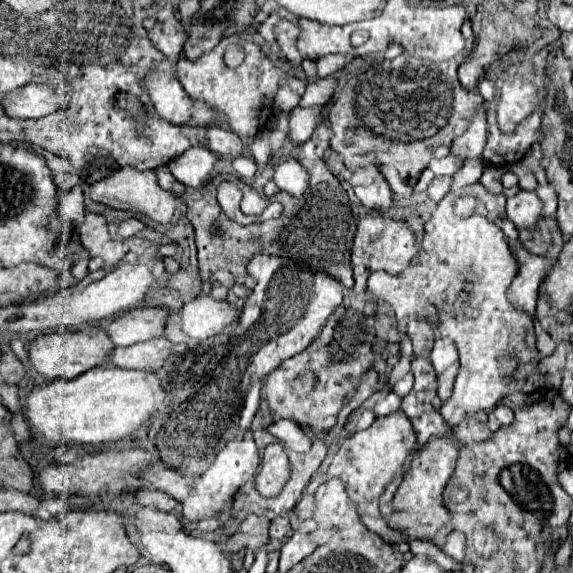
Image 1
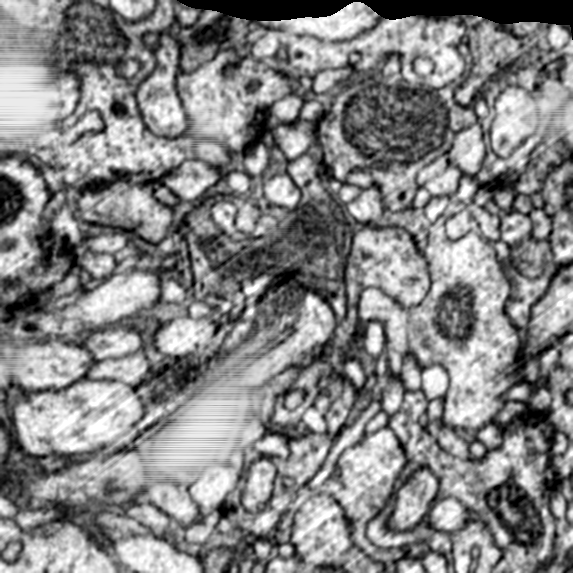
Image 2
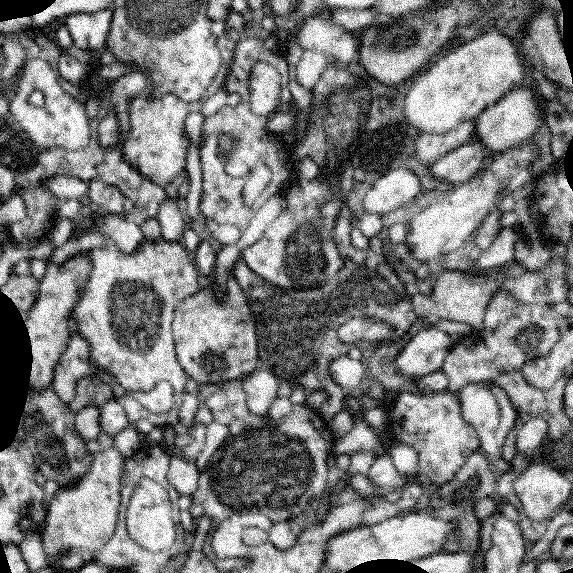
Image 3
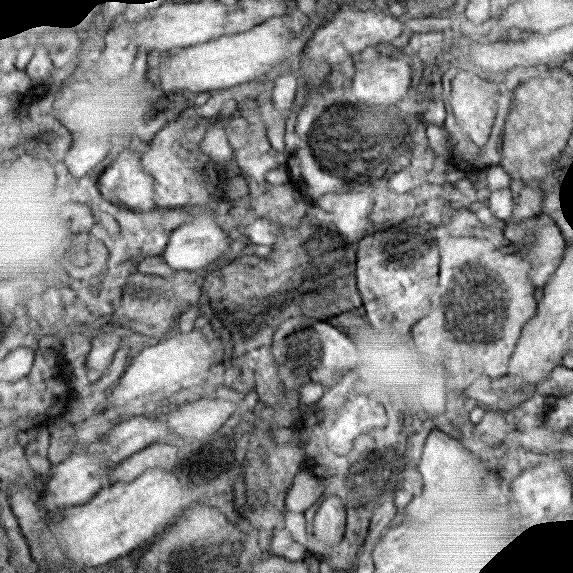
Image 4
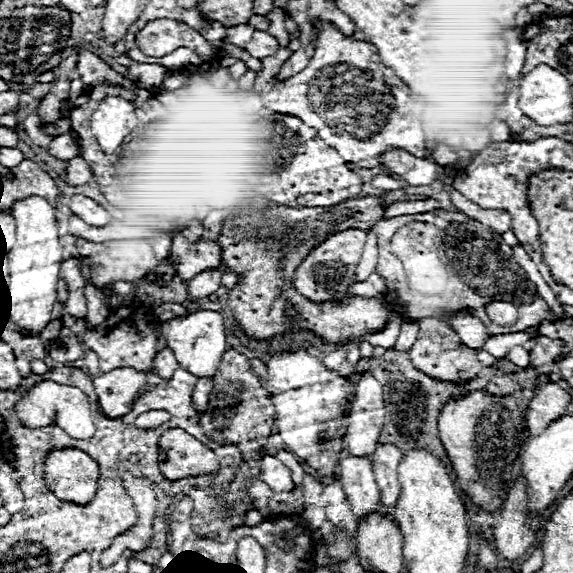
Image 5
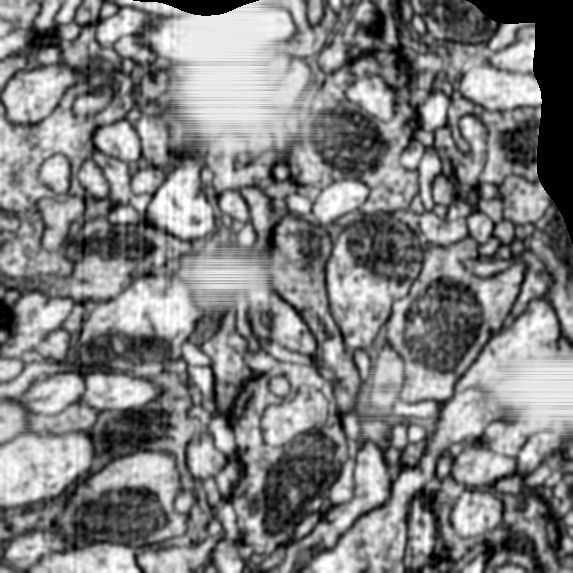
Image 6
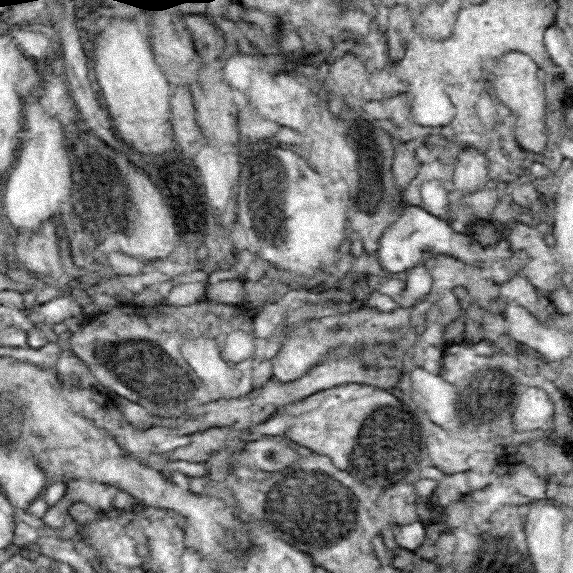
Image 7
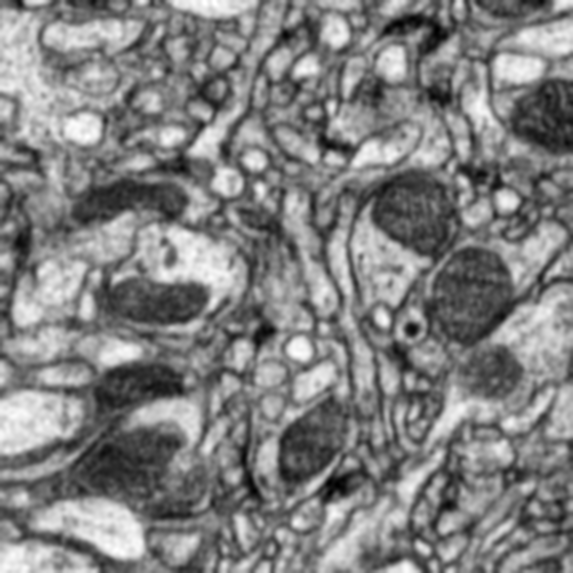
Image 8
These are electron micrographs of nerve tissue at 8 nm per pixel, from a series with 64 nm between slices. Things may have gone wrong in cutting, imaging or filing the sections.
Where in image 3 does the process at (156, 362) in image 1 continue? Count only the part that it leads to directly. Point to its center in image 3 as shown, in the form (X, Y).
(429, 147)

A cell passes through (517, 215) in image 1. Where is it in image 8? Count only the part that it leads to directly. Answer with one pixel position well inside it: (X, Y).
(507, 202)

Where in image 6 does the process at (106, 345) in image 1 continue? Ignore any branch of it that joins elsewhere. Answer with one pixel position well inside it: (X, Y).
(0, 421)

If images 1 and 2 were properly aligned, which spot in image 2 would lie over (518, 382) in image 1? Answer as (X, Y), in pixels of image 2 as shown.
(507, 403)

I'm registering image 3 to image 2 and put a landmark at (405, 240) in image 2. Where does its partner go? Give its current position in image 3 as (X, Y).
(208, 367)

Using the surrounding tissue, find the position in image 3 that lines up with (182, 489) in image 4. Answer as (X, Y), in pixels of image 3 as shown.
(414, 110)

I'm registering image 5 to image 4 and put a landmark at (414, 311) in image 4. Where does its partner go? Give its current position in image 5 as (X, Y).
(335, 160)

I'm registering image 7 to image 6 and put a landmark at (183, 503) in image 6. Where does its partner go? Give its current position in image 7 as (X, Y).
(115, 259)

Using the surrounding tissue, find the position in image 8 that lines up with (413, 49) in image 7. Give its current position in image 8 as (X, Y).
(25, 139)

